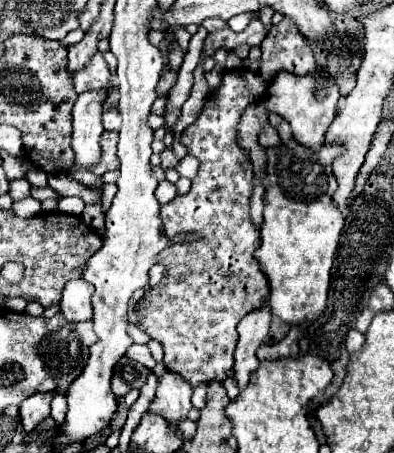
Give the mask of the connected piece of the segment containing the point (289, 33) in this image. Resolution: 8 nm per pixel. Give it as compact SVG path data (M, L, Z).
M283 18L277 26L269 30L269 36L261 44L261 60L259 70L227 70L221 86L211 94L205 102L199 118L183 132L181 142L187 146L189 154L199 158L201 166L197 176L191 180L191 190L185 196L177 196L173 202L161 206L161 220L165 236L173 238L179 232L197 232L201 238L191 242L175 242L159 254L159 264L163 264L169 272L167 284L157 290L149 290L145 302L139 304L137 312L141 314L139 328L147 332L153 340L161 342L165 348L163 364L167 370L179 374L191 388L199 384L223 382L231 376L233 368L233 352L237 344L237 324L245 314L259 310L269 300L269 280L261 270L259 260L253 252L259 246L261 232L253 224L249 208L253 194L253 166L247 158L245 150L237 142L237 124L247 106L257 104L265 98L267 88L277 78L277 72L287 70L295 76L307 76L317 70L317 60L313 50L307 46L305 36L299 32L297 24L291 18Z

